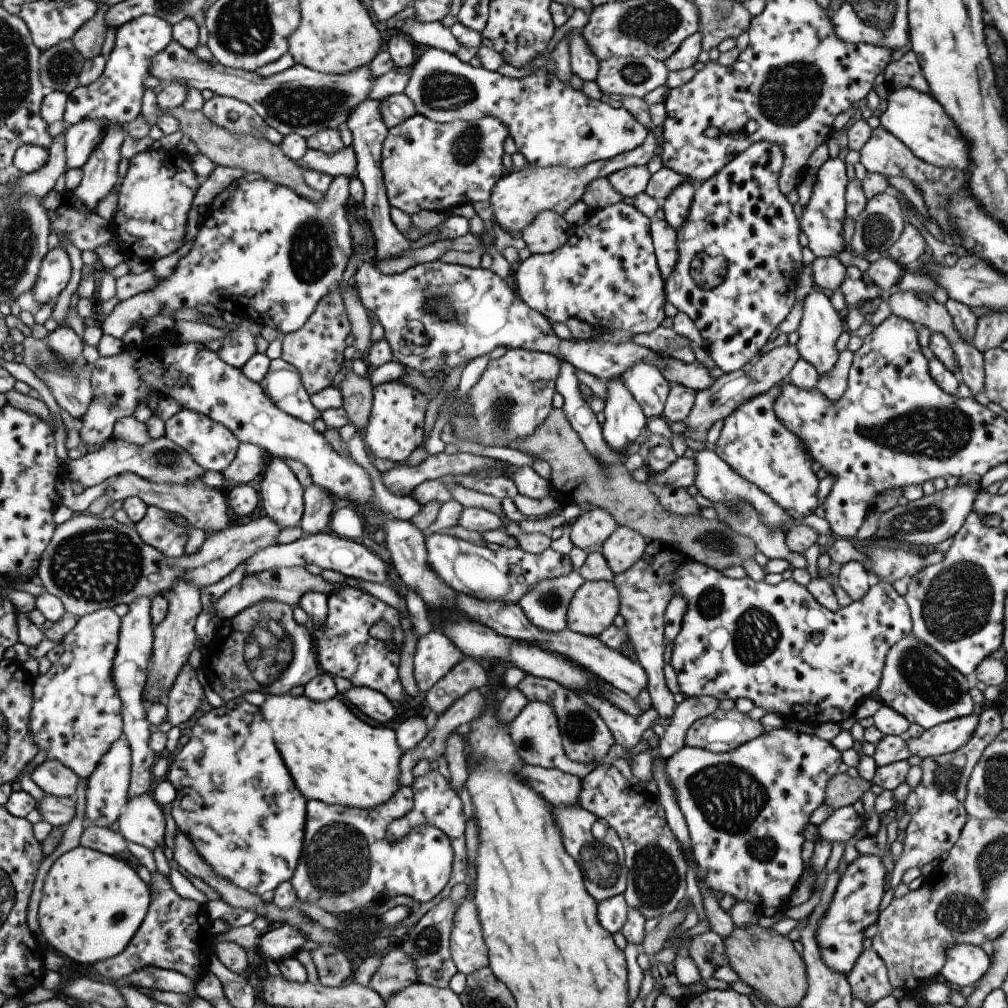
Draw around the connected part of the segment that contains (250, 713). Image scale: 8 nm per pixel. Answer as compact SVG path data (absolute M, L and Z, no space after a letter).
M238 697L229 700L221 707L211 708L207 713L198 715L196 724L190 727L183 740L183 746L178 750L176 755L171 757L169 763L169 769L167 770L166 779L172 783L176 790L176 798L171 802L169 809L171 809L172 817L178 826L179 831L182 831L190 842L192 842L194 848L198 850L200 856L204 858L204 862L208 866L212 866L212 870L230 880L232 884L240 886L252 894L258 894L258 896L267 897L270 895L274 888L282 882L289 881L294 876L294 871L298 864L303 846L304 835L306 826L306 801L305 796L297 789L294 784L294 779L290 776L278 748L276 748L276 742L274 742L275 733L260 712L260 708L256 705L249 703L244 697Z

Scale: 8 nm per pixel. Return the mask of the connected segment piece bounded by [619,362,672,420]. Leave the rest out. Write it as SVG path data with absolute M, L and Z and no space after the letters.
M638 362L624 374L620 374L619 378L640 404L647 419L663 416L663 408L672 384L654 364Z

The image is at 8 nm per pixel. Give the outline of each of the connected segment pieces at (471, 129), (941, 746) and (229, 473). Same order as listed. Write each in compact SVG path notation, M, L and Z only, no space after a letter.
M416 113L402 124L389 128L381 154L381 168L389 203L392 207L413 216L420 210L446 213L457 206L490 200L494 184L506 173L502 156L505 153L503 143L508 136L508 128L494 116L437 123Z
M972 713L970 716L936 725L930 730L925 730L918 738L907 739L906 746L912 756L923 759L953 753L972 738L979 720L980 716Z
M241 442L234 460L222 472L225 479L222 490L227 492L234 486L248 484L258 478L270 462L270 454L257 444Z

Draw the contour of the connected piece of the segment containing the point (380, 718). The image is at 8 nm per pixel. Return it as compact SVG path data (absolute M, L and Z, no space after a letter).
M365 685L352 686L344 694L359 715L372 723L388 724L396 716L396 707L381 692Z

